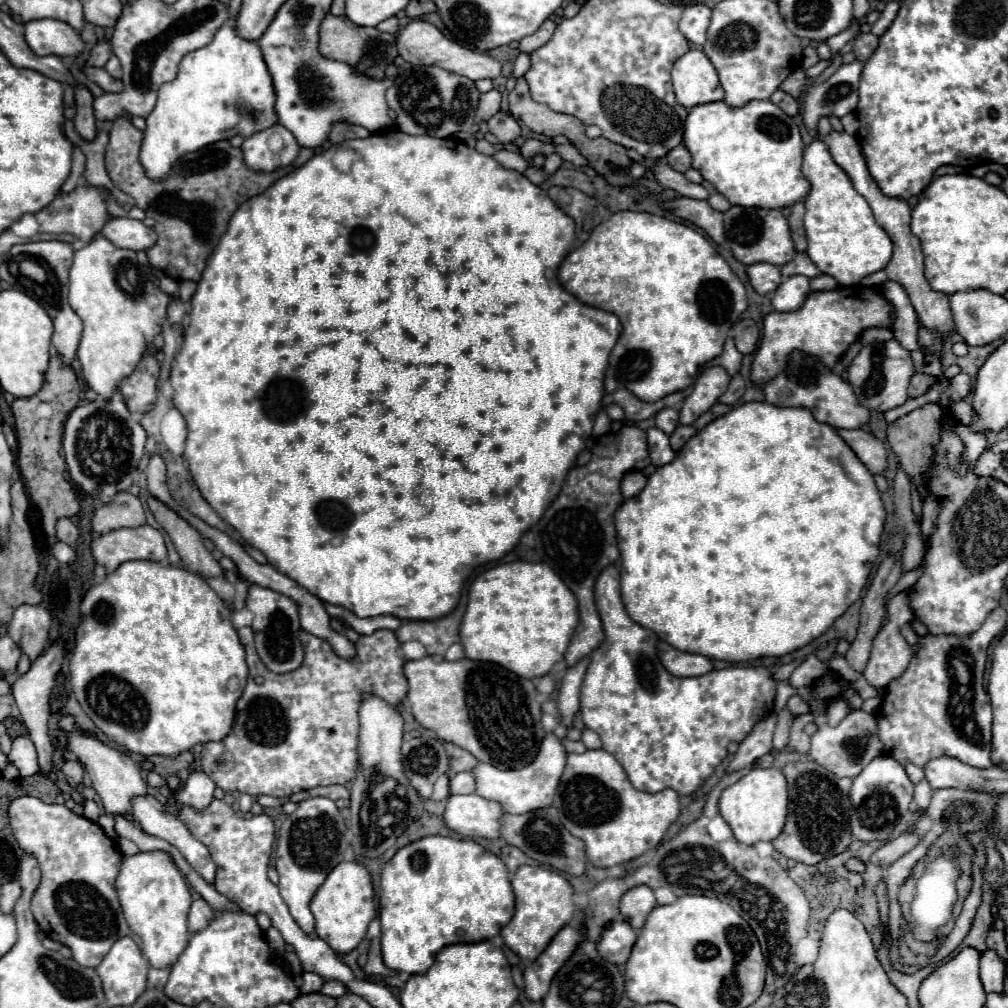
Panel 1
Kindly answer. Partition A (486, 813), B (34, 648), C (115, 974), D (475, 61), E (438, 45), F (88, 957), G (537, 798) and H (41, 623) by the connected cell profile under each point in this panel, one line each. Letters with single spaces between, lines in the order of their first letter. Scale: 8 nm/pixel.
A
B H
C
D E
F
G

